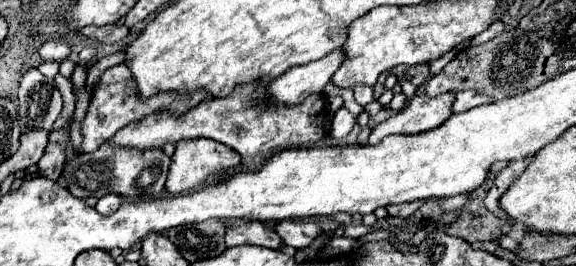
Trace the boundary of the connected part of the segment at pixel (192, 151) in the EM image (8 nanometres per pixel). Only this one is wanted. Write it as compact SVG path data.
M184 139L176 143L176 151L172 155L172 163L170 163L170 173L168 173L168 181L166 181L166 189L172 195L178 193L188 193L194 191L198 187L204 185L204 181L208 181L210 177L214 177L220 171L228 171L240 165L240 157L238 153L234 153L234 149L230 149L224 143L218 143L214 139Z

